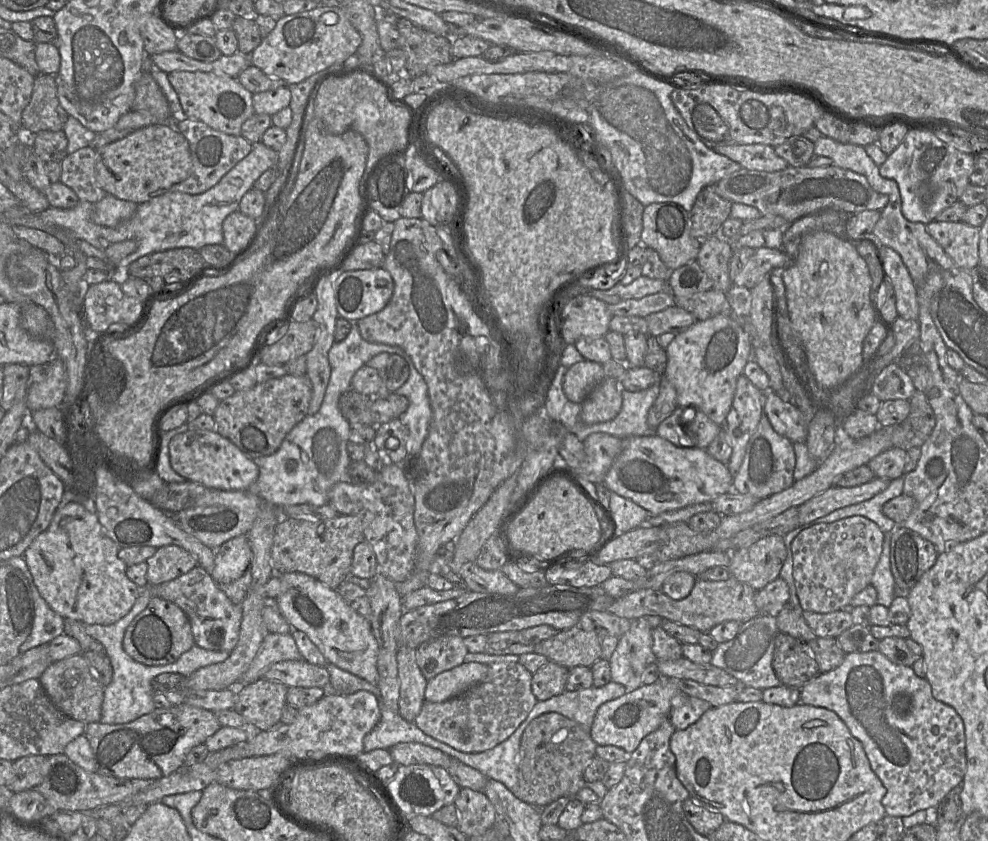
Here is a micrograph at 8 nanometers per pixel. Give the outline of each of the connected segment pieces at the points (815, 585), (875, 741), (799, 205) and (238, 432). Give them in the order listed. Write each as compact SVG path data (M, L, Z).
M850 516L800 532L791 543L793 578L804 611L830 613L848 608L853 597L871 584L880 559L884 533L872 520Z
M879 650L864 653L847 653L840 666L827 673L818 674L801 688L800 703L832 710L846 724L853 737L861 742L871 769L887 789L887 792L881 801L887 815L904 817L910 816L919 810L935 808L950 790L955 786L960 785L963 781L966 772L966 743L963 720L954 708L933 697L930 683L925 678L918 677L911 666L895 664Z
M837 166L818 168L791 167L776 172L741 168L716 183L719 196L732 203L755 207L762 215L782 216L789 223L825 209L855 214L865 210L881 211L889 197L876 192L865 176Z
M291 374L236 391L231 397L220 401L214 413L217 432L252 459L272 455L287 434L308 415L311 394L309 378Z

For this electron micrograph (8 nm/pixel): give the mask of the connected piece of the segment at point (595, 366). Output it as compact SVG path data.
M585 359L567 369L563 378L563 391L568 400L581 404L604 379L602 364Z

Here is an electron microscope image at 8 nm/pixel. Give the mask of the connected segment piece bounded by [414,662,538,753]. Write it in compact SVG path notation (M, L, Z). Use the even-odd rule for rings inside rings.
M519 662L488 665L486 677L463 694L440 703L424 701L414 720L426 735L464 753L493 749L508 739L538 702L531 690L532 674Z

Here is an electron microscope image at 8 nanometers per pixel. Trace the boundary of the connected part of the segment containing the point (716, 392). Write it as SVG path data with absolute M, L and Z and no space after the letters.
M725 315L696 321L686 331L674 337L666 353L664 377L676 390L677 406L695 407L714 423L723 426L732 406L737 379L752 358L750 337L742 326Z

